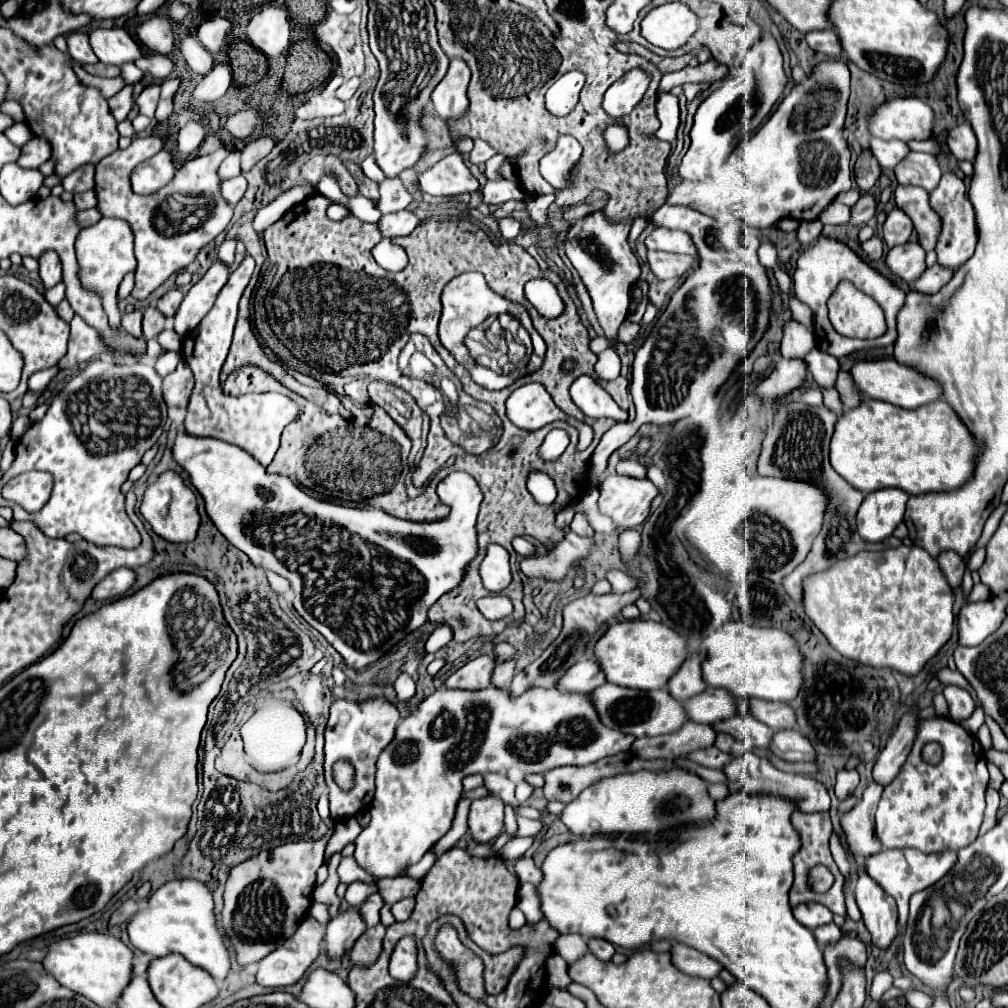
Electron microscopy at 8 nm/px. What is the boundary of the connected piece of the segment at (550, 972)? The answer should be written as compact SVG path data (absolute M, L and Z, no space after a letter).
M557 954L547 962L547 982L553 988L567 988L571 984L571 978L567 974L567 964L565 960Z

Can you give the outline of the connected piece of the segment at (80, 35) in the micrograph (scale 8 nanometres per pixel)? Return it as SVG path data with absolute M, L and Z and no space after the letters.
M73 32L67 36L67 44L69 44L69 54L75 62L79 64L95 64L99 62L95 52L89 46L89 34L87 32Z

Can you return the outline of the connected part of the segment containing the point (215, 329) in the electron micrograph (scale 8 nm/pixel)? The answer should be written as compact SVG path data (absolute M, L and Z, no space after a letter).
M245 256L245 260L239 264L239 268L235 272L231 272L227 284L221 288L215 306L199 322L199 326L195 330L191 330L183 340L183 348L181 348L183 358L195 374L195 388L193 388L193 396L191 396L189 408L187 408L185 430L193 436L229 440L231 444L237 444L243 450L247 450L261 466L269 466L279 448L279 438L281 438L283 428L299 412L297 404L291 398L287 398L283 394L273 394L273 392L231 398L231 396L223 394L221 380L219 380L225 356L229 352L233 324L237 320L237 304L239 304L241 292L249 284L253 268L255 268L255 260L251 256Z

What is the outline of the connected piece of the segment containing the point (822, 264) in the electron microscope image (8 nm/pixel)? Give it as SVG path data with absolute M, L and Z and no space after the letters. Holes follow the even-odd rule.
M819 238L817 244L813 244L811 248L805 250L805 254L799 256L797 260L797 268L793 274L793 292L795 296L805 302L813 314L815 314L815 340L817 346L823 352L829 352L831 356L847 356L855 350L863 350L863 348L877 348L877 346L889 346L895 342L897 332L895 332L895 316L901 310L903 302L905 302L905 292L897 286L893 286L887 278L883 278L877 270L873 270L869 264L865 264L853 250L849 250L845 244L837 242L837 240L829 240L829 238ZM839 280L849 280L857 290L869 294L883 310L885 310L885 318L887 318L887 332L881 338L875 340L857 340L857 338L845 338L837 332L831 332L831 322L827 318L827 300L833 294L833 288L837 288Z

